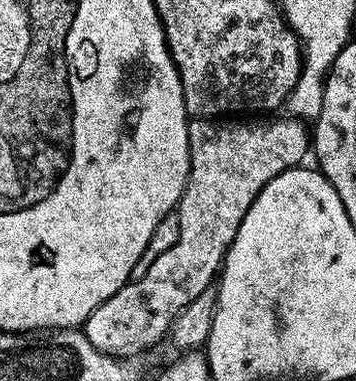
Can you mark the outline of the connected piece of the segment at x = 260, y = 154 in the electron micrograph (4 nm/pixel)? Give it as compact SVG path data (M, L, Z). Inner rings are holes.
M213 117L189 122L190 173L178 208L178 239L154 261L141 280L125 283L118 293L114 293L114 297L102 301L102 305L90 313L82 330L94 349L116 359L140 357L143 351L158 346L163 339L165 342L178 313L182 313L182 309L186 309L186 305L190 305L190 301L194 301L202 289L213 286L224 262L224 254L238 233L238 225L242 225L242 217L246 217L246 209L254 205L254 197L258 197L258 193L262 193L264 186L278 177L278 173L301 166L305 162L304 154L307 151L309 154L310 131L304 128L307 127L305 120L295 117L272 118L276 117Z

